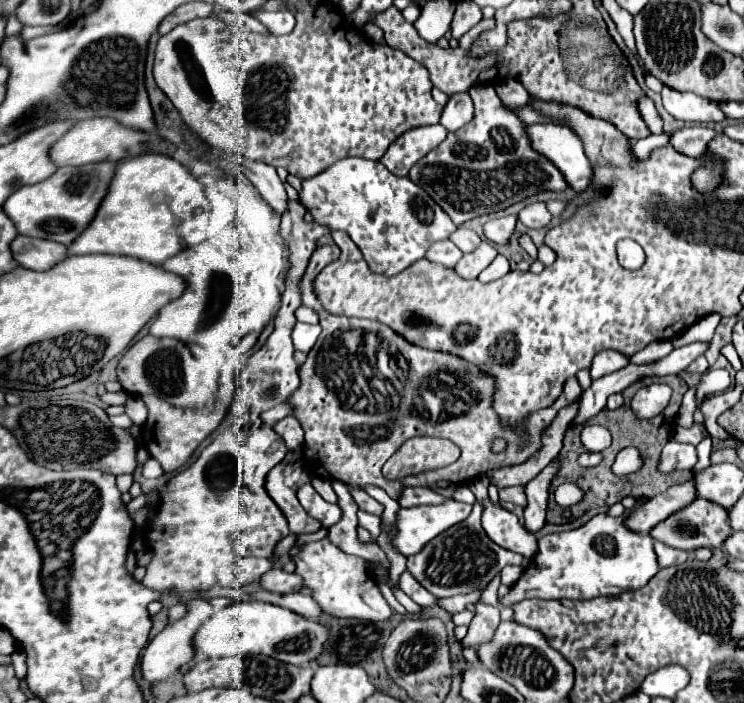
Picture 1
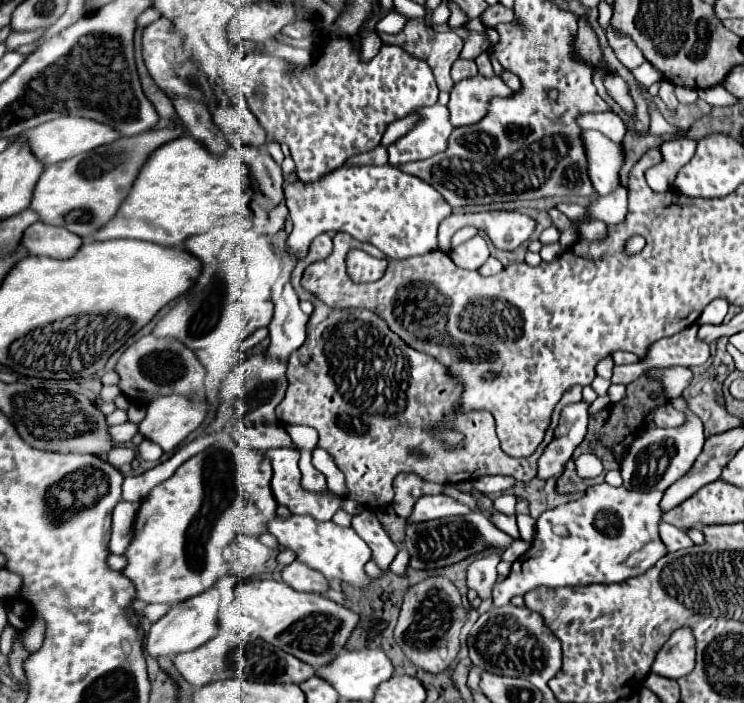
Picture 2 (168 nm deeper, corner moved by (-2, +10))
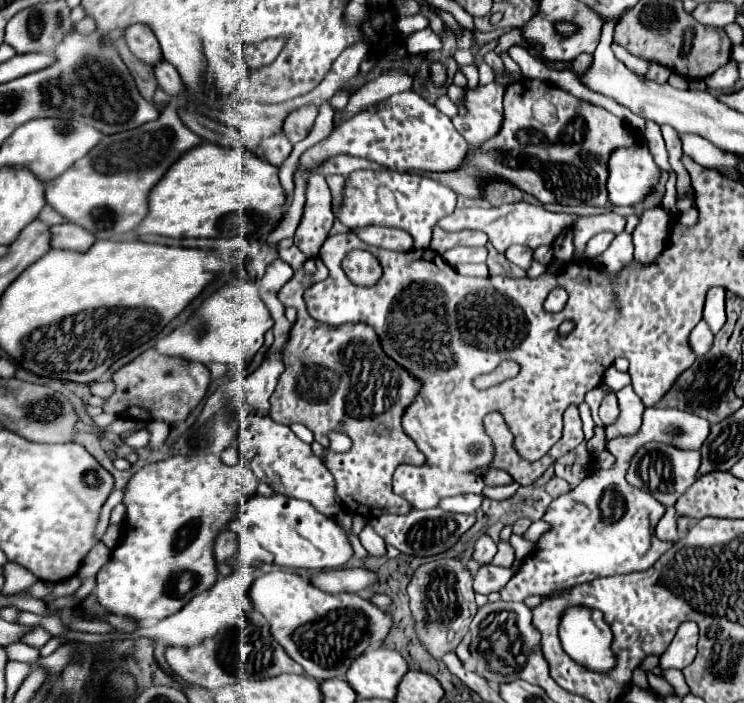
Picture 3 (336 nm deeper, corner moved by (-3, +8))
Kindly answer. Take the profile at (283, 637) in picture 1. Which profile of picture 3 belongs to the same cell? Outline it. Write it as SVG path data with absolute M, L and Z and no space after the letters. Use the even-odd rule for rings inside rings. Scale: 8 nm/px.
M275 570L259 576L251 588L255 610L271 624L273 638L317 680L345 678L347 668L369 646L381 644L391 630L393 618L359 594L329 594L311 584L307 576Z

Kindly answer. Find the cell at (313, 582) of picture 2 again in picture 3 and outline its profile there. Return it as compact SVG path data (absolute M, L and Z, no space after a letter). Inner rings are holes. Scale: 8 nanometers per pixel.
M351 568L351 570L327 570L321 574L315 574L311 578L315 586L319 586L325 592L363 592L371 584L377 582L377 574L367 568Z

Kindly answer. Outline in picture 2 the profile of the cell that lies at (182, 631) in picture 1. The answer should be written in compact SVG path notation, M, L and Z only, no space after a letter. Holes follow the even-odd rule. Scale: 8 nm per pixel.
M210 588L194 598L184 600L182 604L174 604L170 608L170 612L166 616L162 616L158 622L152 624L148 636L146 636L146 650L152 658L158 656L170 656L170 654L178 654L178 652L166 652L166 650L180 650L182 652L190 652L202 644L206 644L210 638L214 638L218 634L218 624L216 624L216 612L218 612L218 602L220 602L220 594L216 588Z

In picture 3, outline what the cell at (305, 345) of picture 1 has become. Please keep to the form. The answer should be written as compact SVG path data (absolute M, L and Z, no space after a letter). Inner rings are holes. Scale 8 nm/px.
M229 280L223 288L219 288L215 294L211 294L201 308L179 328L175 328L169 336L161 338L157 342L157 350L165 356L179 356L183 360L191 360L191 362L201 362L201 364L211 364L211 362L219 362L225 366L241 366L247 364L257 350L263 346L263 336L265 332L273 326L273 318L267 310L267 306L263 304L261 296L261 284L259 282L249 282L249 280Z

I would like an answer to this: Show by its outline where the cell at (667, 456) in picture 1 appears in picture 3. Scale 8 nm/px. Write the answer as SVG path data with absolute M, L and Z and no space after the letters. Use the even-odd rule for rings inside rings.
M649 442L645 444L631 460L627 482L653 494L655 500L659 500L663 506L673 506L681 494L695 482L697 470L699 470L701 454L699 452L685 452L661 442Z

